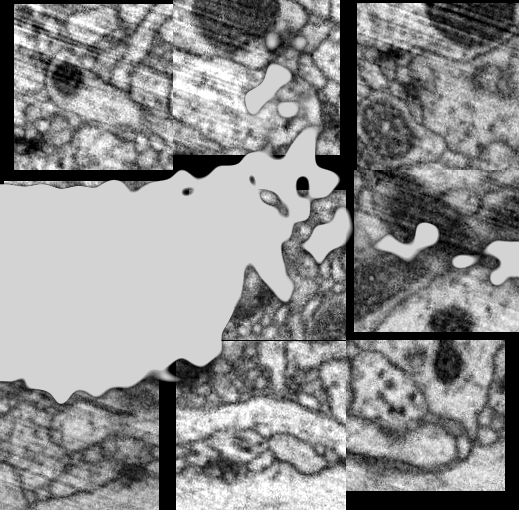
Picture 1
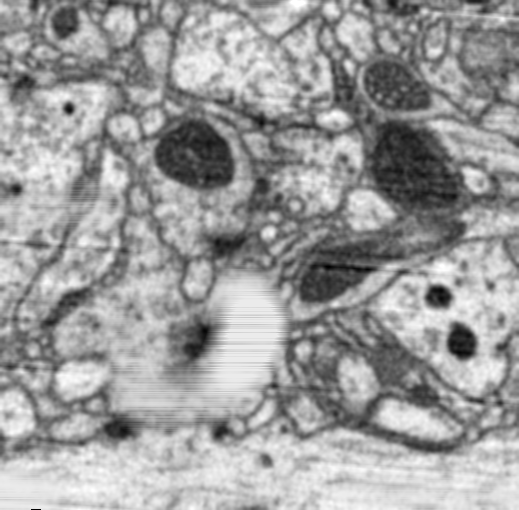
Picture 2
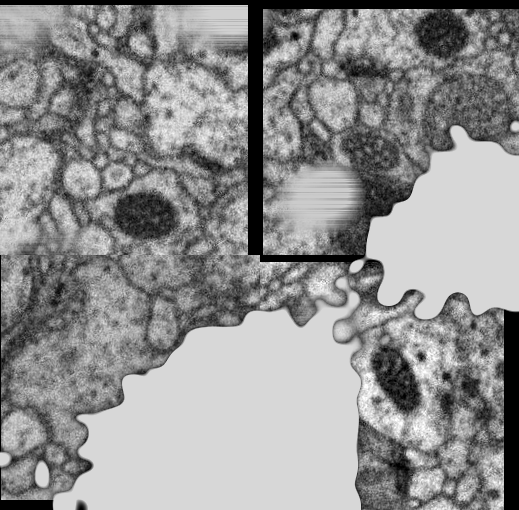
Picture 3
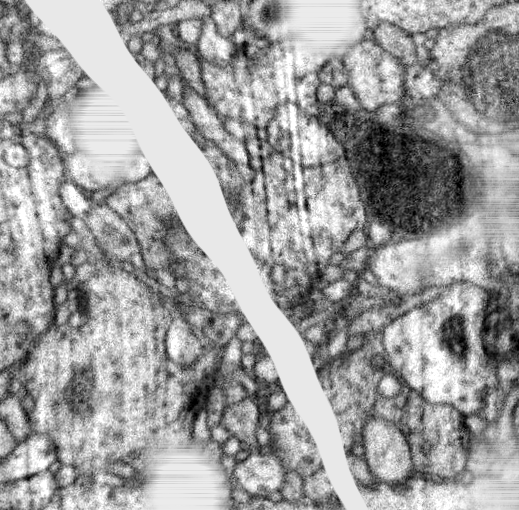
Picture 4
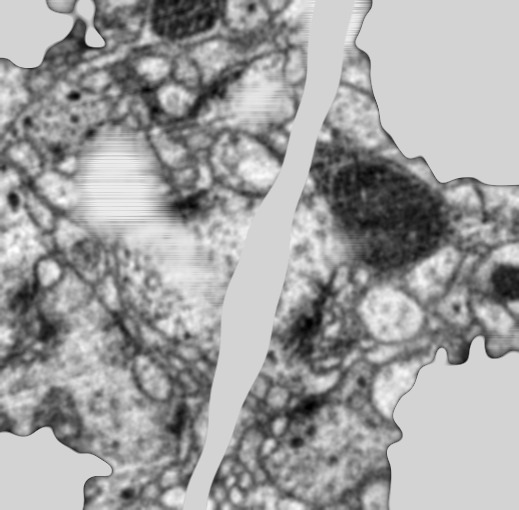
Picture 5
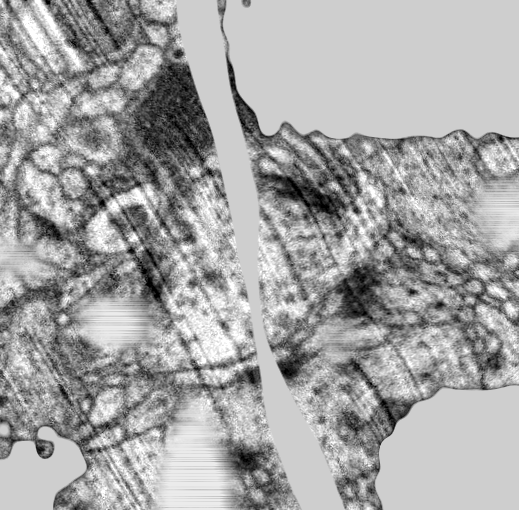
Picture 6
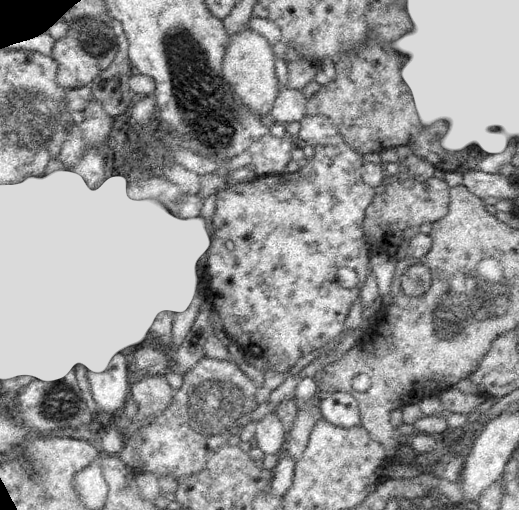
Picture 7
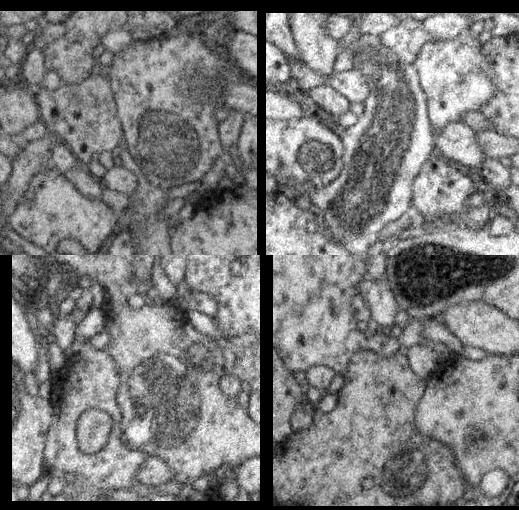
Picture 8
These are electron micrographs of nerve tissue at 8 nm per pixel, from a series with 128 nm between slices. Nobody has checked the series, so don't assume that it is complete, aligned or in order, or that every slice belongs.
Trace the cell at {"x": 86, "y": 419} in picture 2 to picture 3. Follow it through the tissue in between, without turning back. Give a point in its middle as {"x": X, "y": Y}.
{"x": 18, "y": 476}

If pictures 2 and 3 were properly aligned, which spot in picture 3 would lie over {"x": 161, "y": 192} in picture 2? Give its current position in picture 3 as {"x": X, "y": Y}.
{"x": 116, "y": 253}

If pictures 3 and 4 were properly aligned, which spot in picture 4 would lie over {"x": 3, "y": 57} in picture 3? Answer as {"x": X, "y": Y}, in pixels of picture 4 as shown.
{"x": 8, "y": 64}

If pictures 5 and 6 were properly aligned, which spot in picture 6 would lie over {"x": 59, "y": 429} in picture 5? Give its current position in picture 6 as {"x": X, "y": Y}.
{"x": 381, "y": 432}

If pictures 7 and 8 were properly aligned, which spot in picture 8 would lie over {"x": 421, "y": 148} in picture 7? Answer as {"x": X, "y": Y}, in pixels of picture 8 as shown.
{"x": 319, "y": 433}

